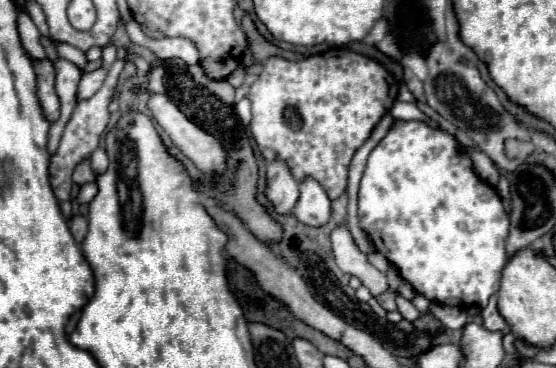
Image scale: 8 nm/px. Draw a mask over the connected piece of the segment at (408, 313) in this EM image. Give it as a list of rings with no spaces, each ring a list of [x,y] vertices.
[[[396,294],[396,304],[398,304],[398,312],[400,312],[406,320],[414,322],[414,320],[418,320],[418,318],[420,318],[420,312],[418,312],[418,310],[412,306],[412,302],[410,302],[410,300],[406,300],[404,296]]]

